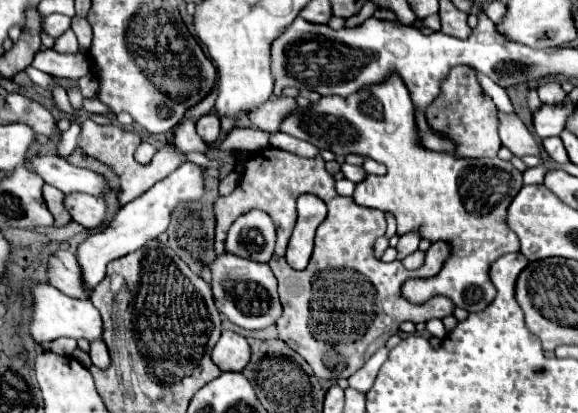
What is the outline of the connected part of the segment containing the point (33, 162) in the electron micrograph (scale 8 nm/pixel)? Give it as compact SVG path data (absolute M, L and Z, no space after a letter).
M36 155L30 159L30 171L42 177L44 183L60 189L62 193L88 193L102 197L108 187L104 177L94 171L80 169L56 155Z

